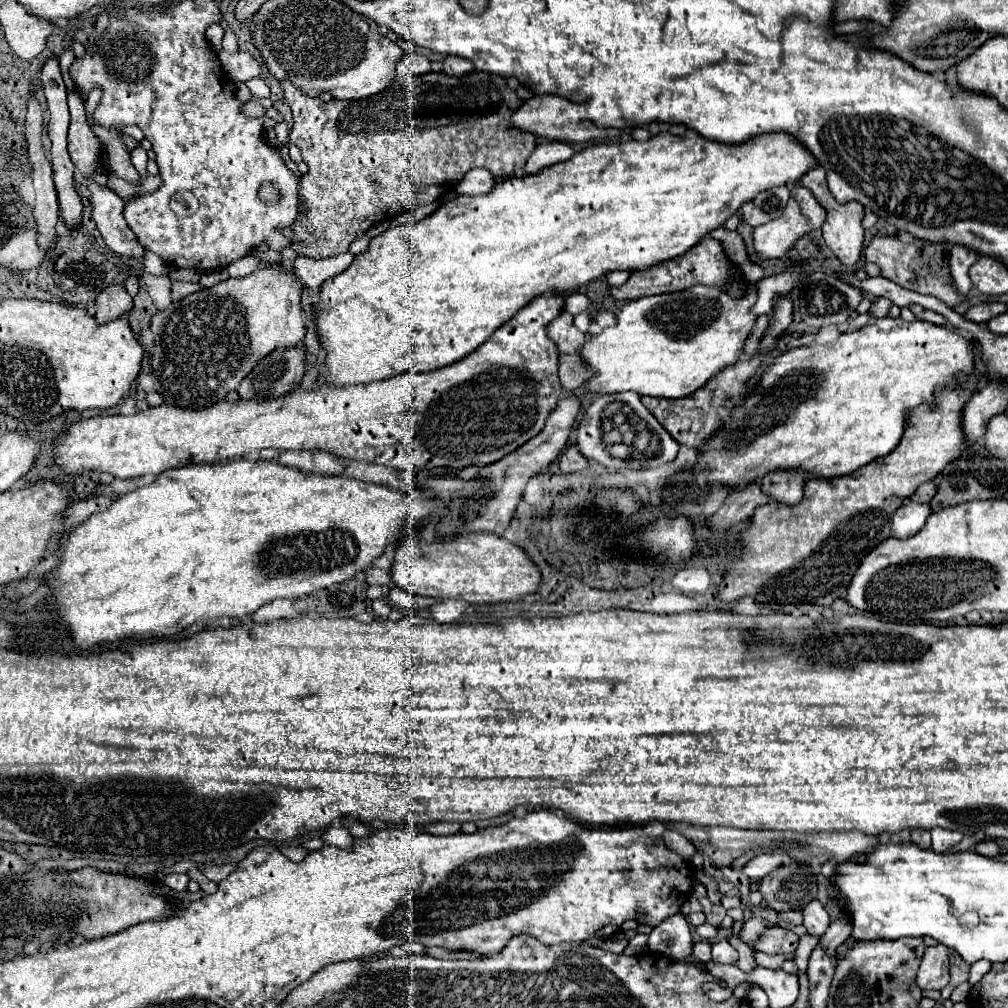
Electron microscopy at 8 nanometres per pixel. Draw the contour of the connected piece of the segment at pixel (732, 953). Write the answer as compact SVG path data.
M720 940L712 946L712 960L720 964L736 964L738 952L730 946L728 940Z

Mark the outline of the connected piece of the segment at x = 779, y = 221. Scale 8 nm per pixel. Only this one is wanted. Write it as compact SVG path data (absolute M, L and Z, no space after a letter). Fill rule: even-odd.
M796 184L796 186L792 188L792 192L790 192L790 200L788 200L786 212L784 212L780 218L776 218L776 220L772 220L772 222L768 222L768 224L762 224L762 226L758 226L758 228L754 228L754 250L756 250L756 252L760 254L760 258L764 258L764 260L782 258L788 250L794 248L794 244L796 244L802 236L806 236L808 232L820 228L820 226L824 224L824 218L826 218L826 210L816 202L814 194L812 194L808 188Z

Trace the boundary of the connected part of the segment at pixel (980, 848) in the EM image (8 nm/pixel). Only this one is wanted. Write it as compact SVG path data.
M992 840L990 842L980 842L980 844L976 844L976 852L982 854L982 856L988 856L988 858L994 858L994 856L1000 854L1000 846Z

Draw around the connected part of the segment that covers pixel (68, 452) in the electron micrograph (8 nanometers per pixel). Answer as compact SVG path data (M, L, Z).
M542 294L538 298L534 298L530 304L526 304L514 318L510 318L506 324L502 324L480 348L476 348L472 354L468 354L466 358L444 366L440 370L432 370L432 372L422 372L422 374L398 374L394 378L382 380L382 382L370 382L370 384L358 384L358 386L338 386L332 388L328 384L318 382L314 386L314 390L304 390L302 386L298 386L290 396L284 396L282 400L266 400L266 402L228 402L228 400L220 400L218 404L204 408L204 410L184 410L184 408L168 408L168 406L156 406L156 408L148 408L142 412L136 412L132 416L122 416L122 414L112 414L112 416L94 416L94 418L86 418L80 422L74 422L70 426L66 426L64 434L54 442L54 462L66 472L66 474L84 474L88 470L96 470L96 472L108 472L114 478L138 478L138 476L146 476L146 474L162 474L164 470L170 468L182 468L188 464L198 464L198 462L218 462L222 460L230 460L234 456L244 456L250 454L252 450L262 450L262 448L276 448L276 450L324 450L324 452L334 452L336 456L348 458L348 460L360 460L360 462L370 462L370 464L382 464L382 466L390 466L390 468L398 468L398 470L432 470L432 468L448 468L448 470L460 470L466 466L486 466L494 460L500 460L502 456L508 456L510 452L514 452L516 448L520 448L522 444L526 444L530 438L534 438L546 422L546 416L550 416L552 408L558 402L558 396L562 394L562 384L558 378L558 346L550 340L550 336L546 334L548 324L558 318L562 314L564 308L564 296L562 294Z

